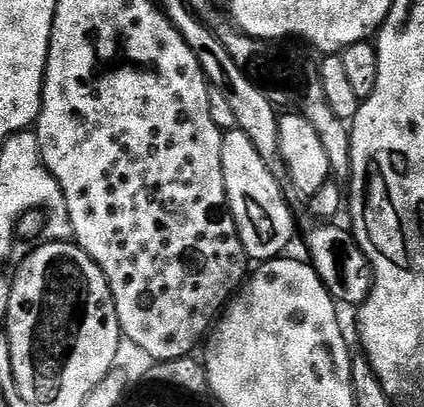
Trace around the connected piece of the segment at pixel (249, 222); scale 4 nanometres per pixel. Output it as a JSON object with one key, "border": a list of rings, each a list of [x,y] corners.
{"border":[[[230,129],[221,139],[221,162],[223,163],[223,183],[225,184],[225,204],[229,206],[229,213],[235,219],[239,239],[245,248],[246,258],[250,262],[260,263],[271,261],[286,252],[289,240],[293,237],[293,213],[285,202],[285,193],[276,174],[267,167],[267,163],[259,151],[255,151],[255,143],[247,139],[242,129]]]}

